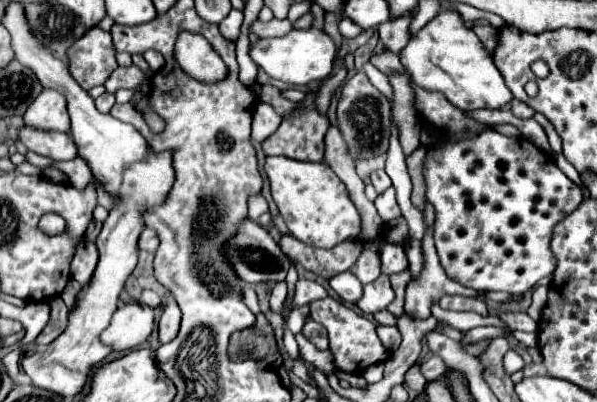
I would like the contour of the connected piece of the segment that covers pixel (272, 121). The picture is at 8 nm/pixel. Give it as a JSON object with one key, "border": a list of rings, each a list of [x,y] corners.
{"border":[[[258,102],[254,106],[254,118],[252,118],[252,138],[256,142],[262,142],[266,136],[270,136],[280,126],[280,116],[274,112],[274,108],[266,102]]]}

